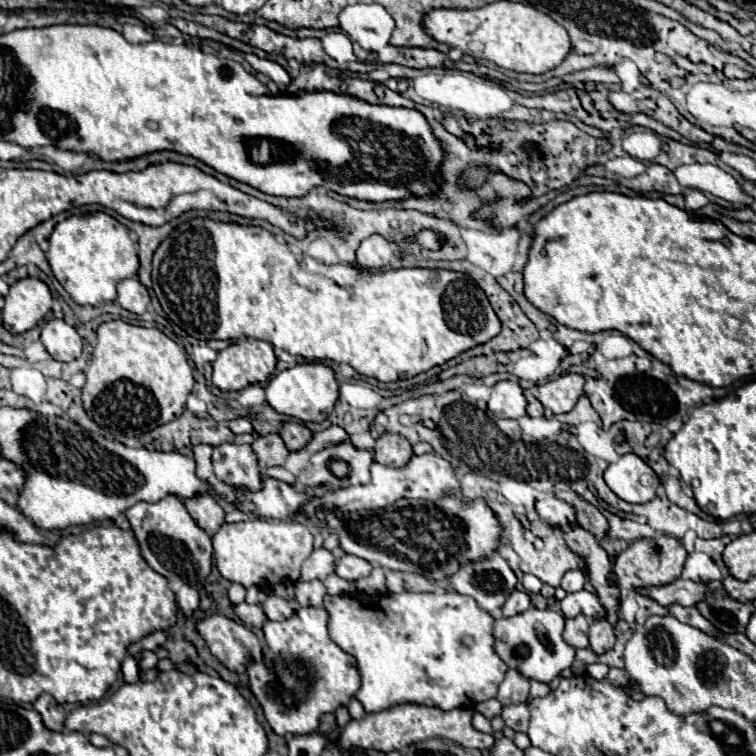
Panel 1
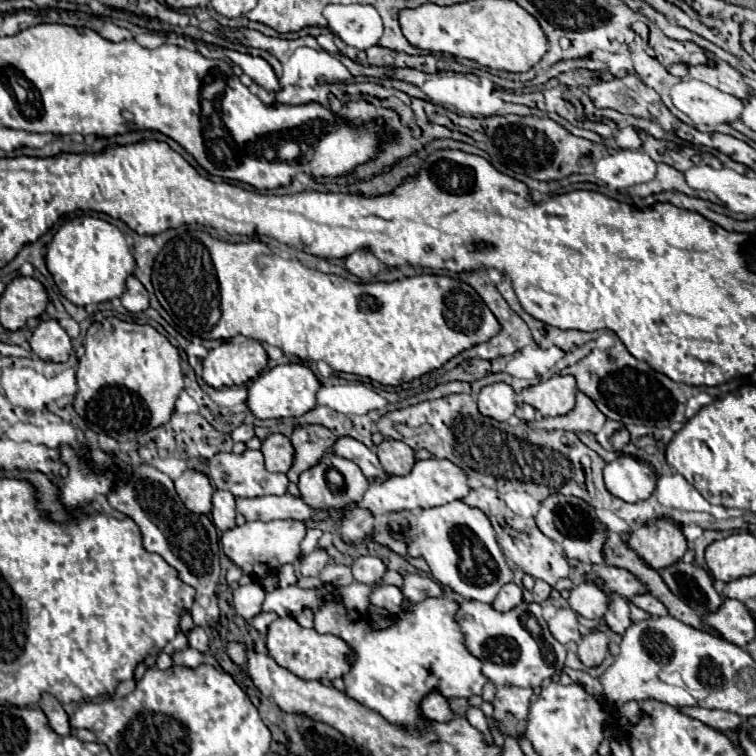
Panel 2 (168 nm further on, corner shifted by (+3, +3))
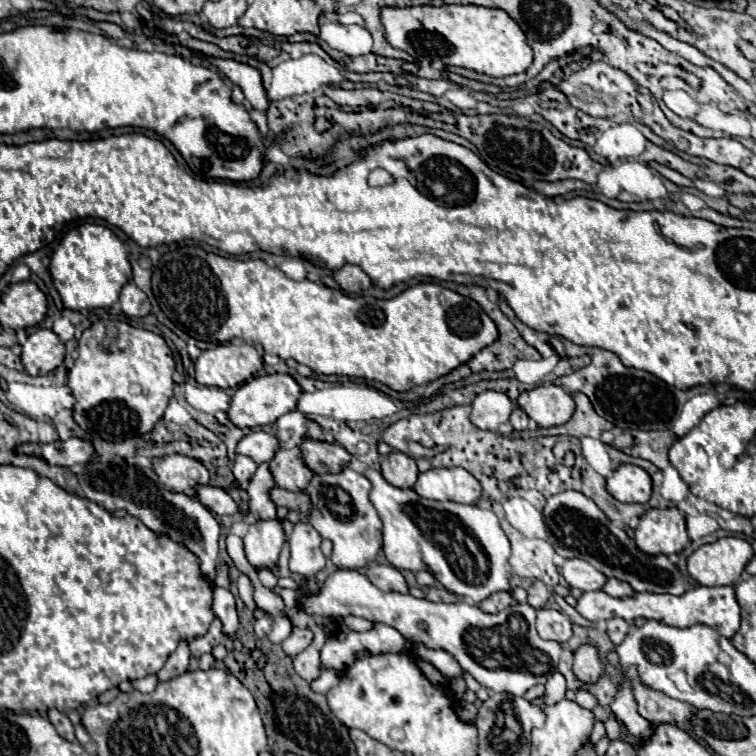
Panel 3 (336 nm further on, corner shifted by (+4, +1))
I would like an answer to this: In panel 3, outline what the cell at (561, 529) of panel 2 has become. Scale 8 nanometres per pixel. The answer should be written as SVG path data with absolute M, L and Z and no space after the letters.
M565 490L547 500L545 506L545 524L549 528L547 542L553 550L563 558L581 558L589 562L593 568L603 572L607 578L617 578L627 582L635 592L657 592L657 594L683 594L687 590L687 582L681 572L667 556L657 554L649 556L641 552L635 542L625 534L625 530L617 528L599 508L597 504L577 490Z

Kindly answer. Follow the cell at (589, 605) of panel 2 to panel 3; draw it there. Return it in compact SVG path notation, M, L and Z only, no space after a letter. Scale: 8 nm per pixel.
M695 586L695 588L689 588L689 592L683 592L681 596L665 596L665 594L653 594L653 592L635 594L633 592L633 596L627 596L627 598L613 598L597 590L597 592L583 592L575 608L583 618L591 622L597 622L601 618L605 620L623 618L627 622L633 622L635 618L647 618L647 620L661 620L669 626L679 626L679 628L687 628L693 624L707 624L725 638L731 638L737 632L739 620L741 620L733 586L717 586L717 588Z

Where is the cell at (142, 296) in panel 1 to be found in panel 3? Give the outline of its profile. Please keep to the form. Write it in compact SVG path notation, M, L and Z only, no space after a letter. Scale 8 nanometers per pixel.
M133 282L125 284L119 296L121 308L127 316L147 316L151 312L151 302L145 292L141 292Z

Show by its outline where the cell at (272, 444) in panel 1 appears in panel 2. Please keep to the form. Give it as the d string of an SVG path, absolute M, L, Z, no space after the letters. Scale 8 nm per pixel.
M270 434L262 442L262 454L266 460L266 468L270 472L288 472L288 468L292 466L294 448L292 448L292 442L288 436Z

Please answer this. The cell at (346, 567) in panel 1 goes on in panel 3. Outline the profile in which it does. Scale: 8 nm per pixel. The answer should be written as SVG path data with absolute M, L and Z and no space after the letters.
M375 564L375 566L369 566L365 574L383 592L405 592L405 594L409 592L409 586L407 586L403 574L393 566Z

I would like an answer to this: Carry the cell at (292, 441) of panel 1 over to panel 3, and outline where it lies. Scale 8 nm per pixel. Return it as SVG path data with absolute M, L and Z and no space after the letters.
M303 440L301 452L305 458L305 464L315 472L341 472L351 462L351 454L341 444L329 444L329 442L317 442L317 440Z

